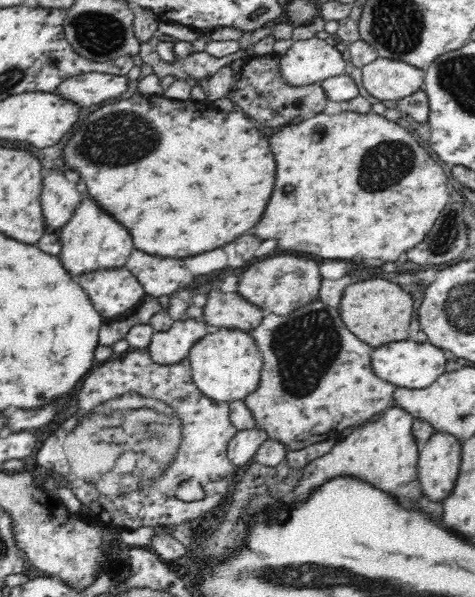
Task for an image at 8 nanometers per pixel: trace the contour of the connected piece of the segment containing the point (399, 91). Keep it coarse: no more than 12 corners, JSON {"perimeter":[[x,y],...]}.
{"perimeter":[[380,56],[361,69],[362,86],[382,101],[420,91],[424,70]]}

